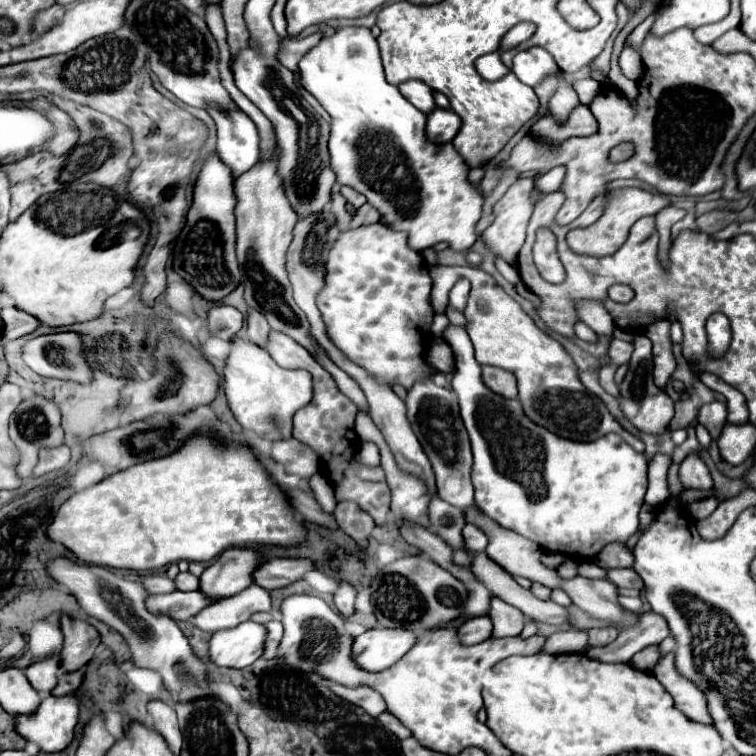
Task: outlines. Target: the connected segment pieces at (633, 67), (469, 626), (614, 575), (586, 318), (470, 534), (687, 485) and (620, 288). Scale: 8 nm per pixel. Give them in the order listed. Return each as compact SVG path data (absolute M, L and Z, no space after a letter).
M624 48L622 54L620 54L620 70L626 78L630 80L638 80L642 74L644 74L644 64L642 64L642 58L640 58L640 52L636 52L634 48Z
M480 616L480 618L470 618L466 620L460 628L458 628L458 640L464 646L470 644L478 644L486 638L490 638L492 634L492 622L488 616Z
M610 568L610 570L606 570L606 576L618 588L638 588L638 590L644 588L644 582L636 574L634 568Z
M594 300L578 302L576 310L578 310L580 320L588 324L598 336L612 336L614 322L612 322L612 316L604 310L602 302L594 302Z
M476 524L464 526L464 540L466 540L468 550L484 550L488 544L488 536Z
M690 454L684 458L680 464L680 480L684 490L710 490L712 488L712 478L710 470L702 462L698 454Z
M613 285L608 290L608 297L619 303L627 303L634 297L633 290L626 285Z

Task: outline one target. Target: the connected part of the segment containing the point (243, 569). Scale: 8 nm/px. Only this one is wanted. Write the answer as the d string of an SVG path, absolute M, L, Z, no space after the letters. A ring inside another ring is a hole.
M232 548L226 550L212 566L200 576L200 592L206 592L210 600L222 600L234 596L252 584L250 572L260 558L254 550Z

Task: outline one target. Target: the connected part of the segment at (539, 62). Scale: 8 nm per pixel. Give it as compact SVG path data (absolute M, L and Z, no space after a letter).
M542 48L522 50L514 56L512 72L518 76L520 82L524 82L528 86L538 86L544 78L554 76L558 70L560 68L554 62L554 58Z

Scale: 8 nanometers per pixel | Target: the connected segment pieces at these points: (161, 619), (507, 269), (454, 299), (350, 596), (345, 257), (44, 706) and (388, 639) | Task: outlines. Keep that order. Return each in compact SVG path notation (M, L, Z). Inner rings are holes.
M66 556L50 558L46 564L46 572L60 584L64 584L78 600L78 604L94 618L106 622L114 630L118 630L130 650L134 664L140 668L152 668L162 674L164 686L170 692L178 692L178 700L194 700L198 696L212 694L208 686L208 676L204 664L194 656L186 636L178 628L174 620L168 616L154 616L146 610L144 598L148 596L138 582L130 582L112 574L112 570L94 564L76 564Z
M496 258L496 268L498 268L498 272L500 272L508 282L512 282L512 284L516 284L516 282L520 280L518 272L516 272L510 264L502 264L502 260L500 260L500 258Z
M460 278L460 280L454 284L454 288L450 290L450 306L458 308L458 310L464 310L468 292L470 292L470 282L468 282L466 278Z
M340 582L338 590L334 594L334 602L342 616L348 618L354 614L354 600L356 600L356 590L348 582Z
M376 222L340 234L328 254L324 288L316 304L328 338L348 360L366 368L388 388L400 384L410 390L418 380L432 380L440 374L426 358L434 320L430 288L428 264L408 246L408 234Z
M48 696L38 704L34 712L14 716L14 722L16 722L16 732L24 740L34 742L42 752L46 754L62 752L74 738L74 726L78 722L78 700L74 696L62 696L62 698Z
M372 628L352 642L352 660L366 672L382 672L400 660L416 642L410 630Z

